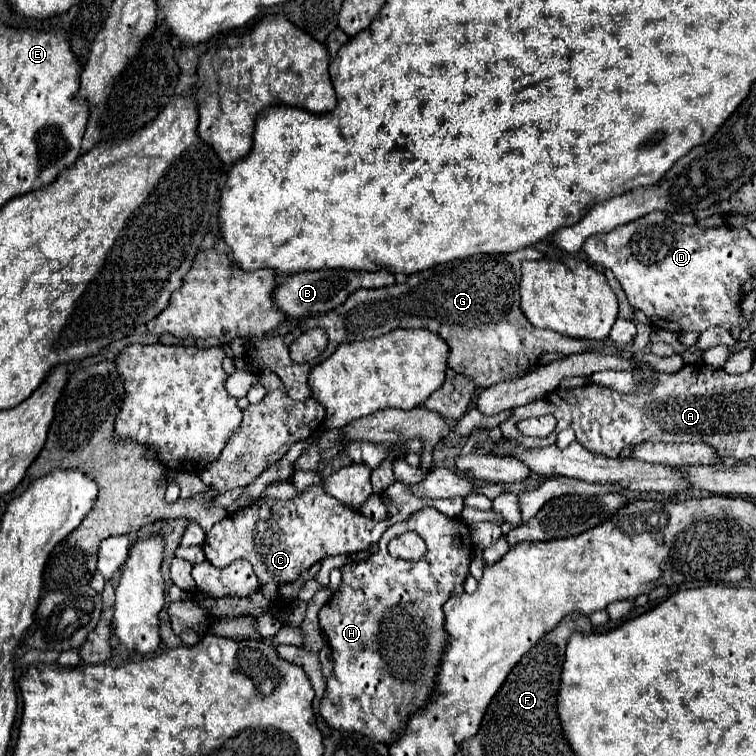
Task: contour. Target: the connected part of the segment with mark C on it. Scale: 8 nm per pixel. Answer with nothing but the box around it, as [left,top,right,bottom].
[202,483,464,583]

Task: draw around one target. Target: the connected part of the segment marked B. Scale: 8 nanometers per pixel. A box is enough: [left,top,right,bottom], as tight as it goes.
[272,271,394,319]

